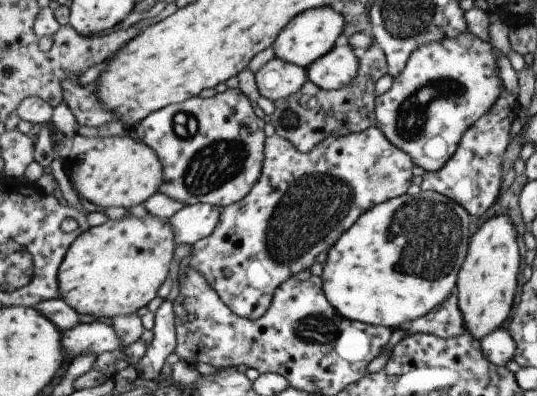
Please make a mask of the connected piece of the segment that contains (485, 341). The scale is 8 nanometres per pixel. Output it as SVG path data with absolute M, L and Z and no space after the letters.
M494 329L479 340L482 356L496 366L503 367L511 360L515 353L516 345L507 330Z

